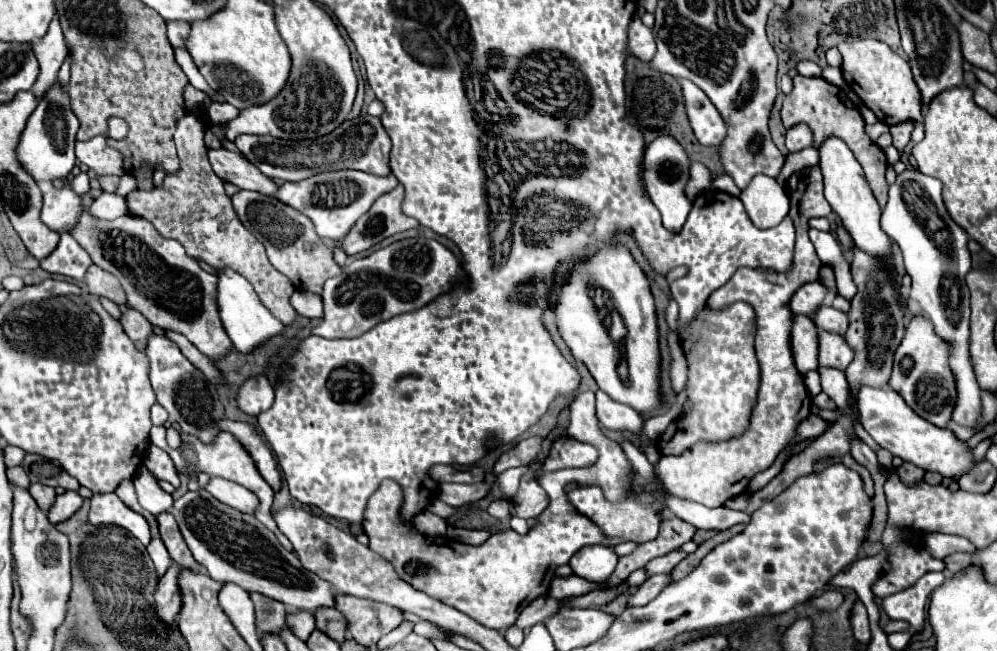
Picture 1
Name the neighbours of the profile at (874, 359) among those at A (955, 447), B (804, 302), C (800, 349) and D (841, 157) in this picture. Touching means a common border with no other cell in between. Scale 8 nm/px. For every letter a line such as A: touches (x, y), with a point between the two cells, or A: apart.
A: touches (869, 385)
B: apart
C: apart
D: touches (874, 257)

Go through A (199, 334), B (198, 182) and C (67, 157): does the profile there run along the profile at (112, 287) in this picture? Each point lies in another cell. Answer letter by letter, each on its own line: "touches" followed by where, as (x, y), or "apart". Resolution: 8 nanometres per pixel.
A: touches (114, 277)
B: apart
C: apart

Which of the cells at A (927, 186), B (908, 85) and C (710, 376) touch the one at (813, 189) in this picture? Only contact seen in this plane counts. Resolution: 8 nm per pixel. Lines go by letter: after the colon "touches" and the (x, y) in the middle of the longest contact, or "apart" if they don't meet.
A: apart
B: apart
C: touches (758, 382)

